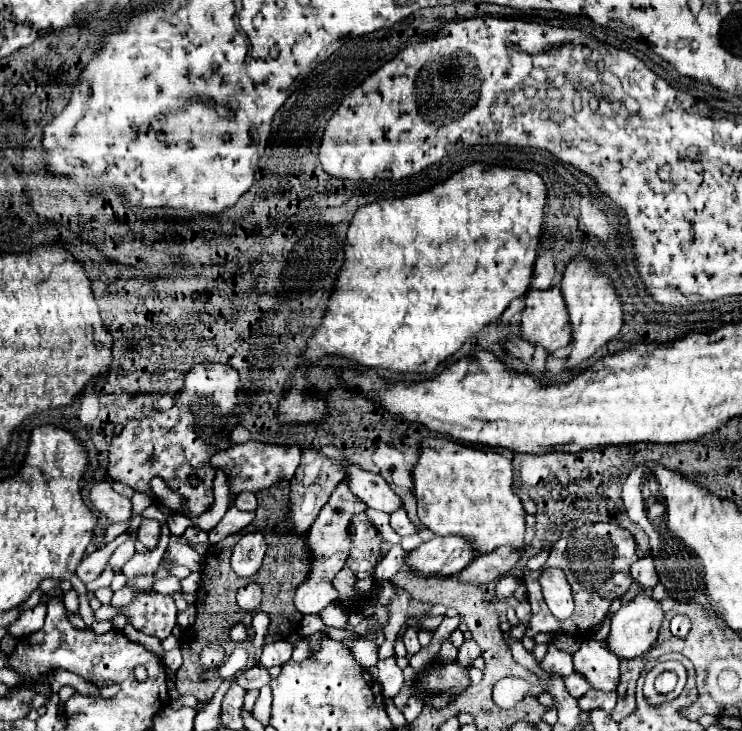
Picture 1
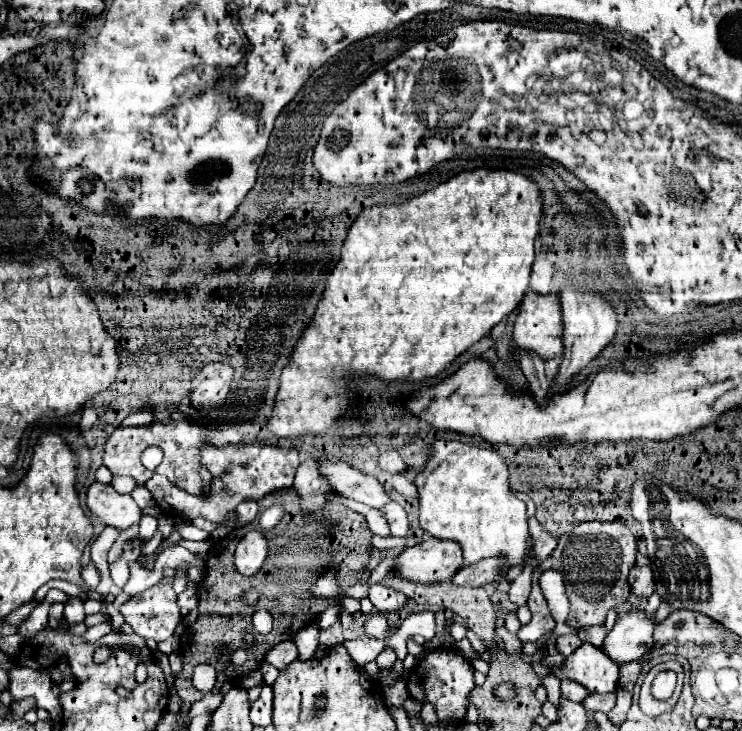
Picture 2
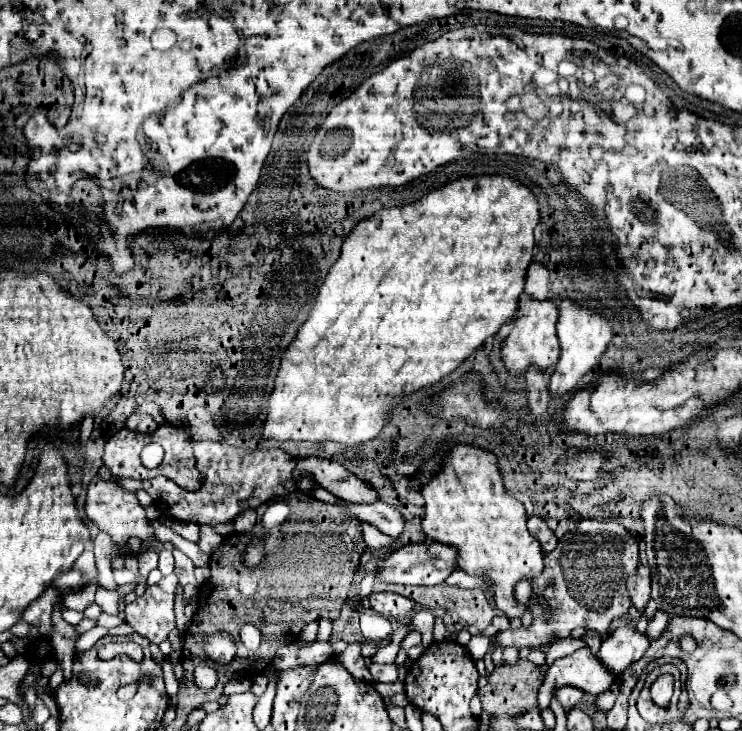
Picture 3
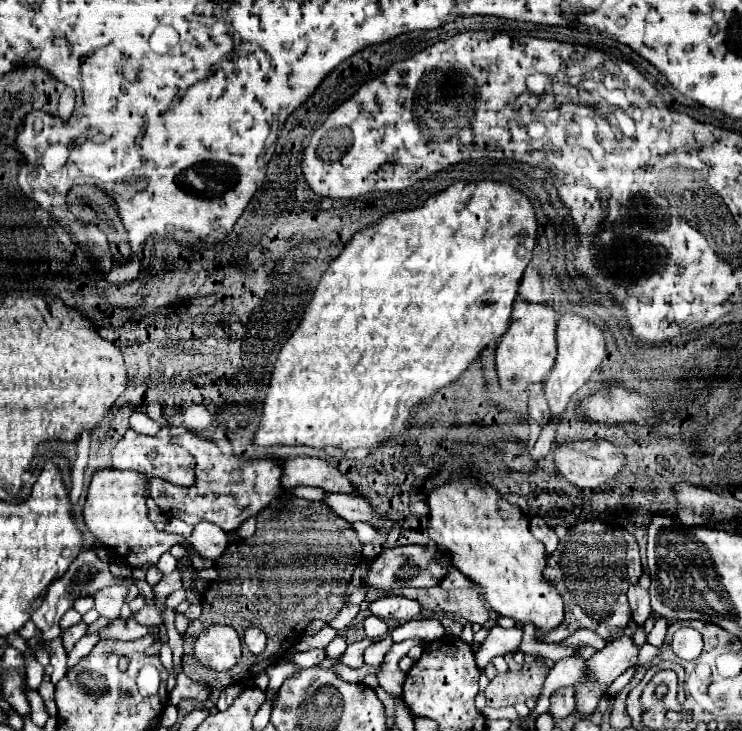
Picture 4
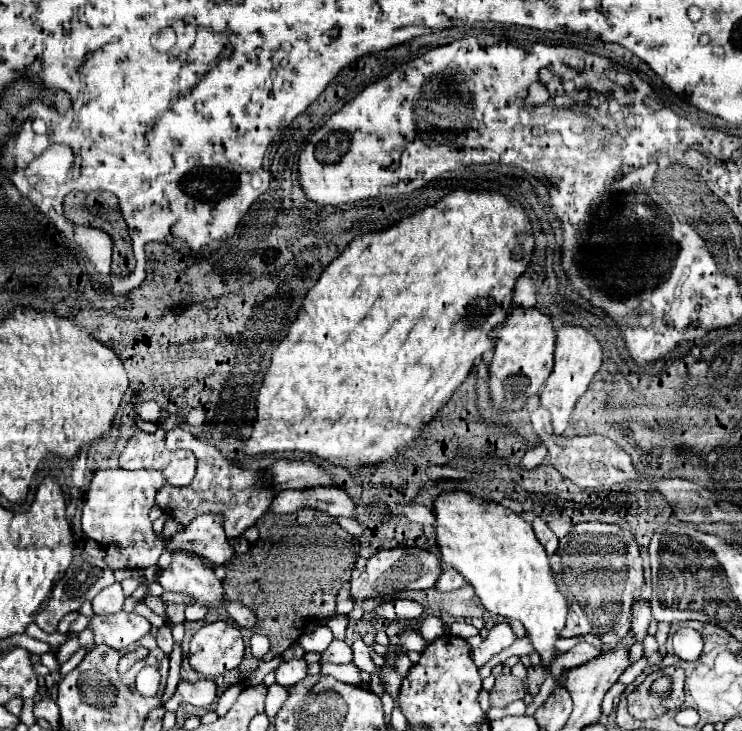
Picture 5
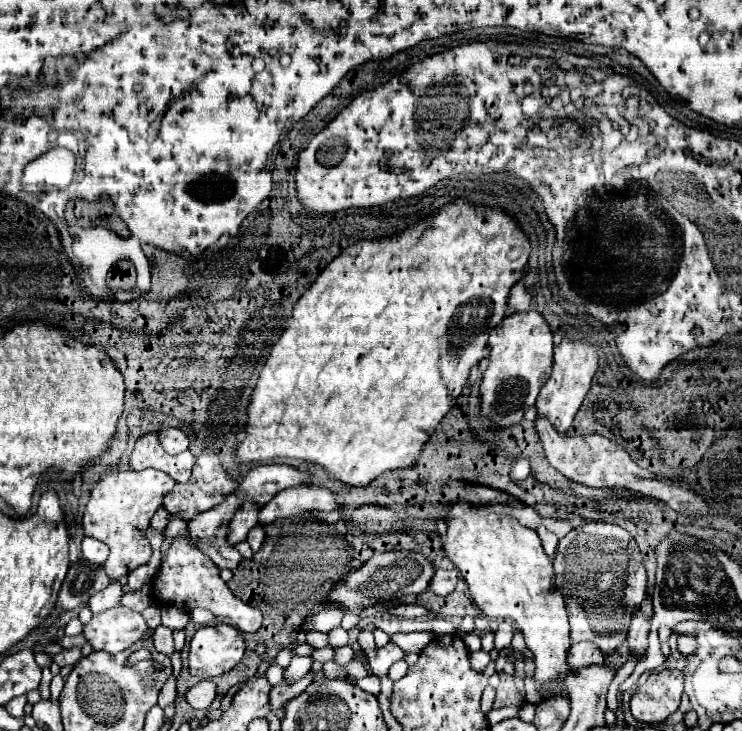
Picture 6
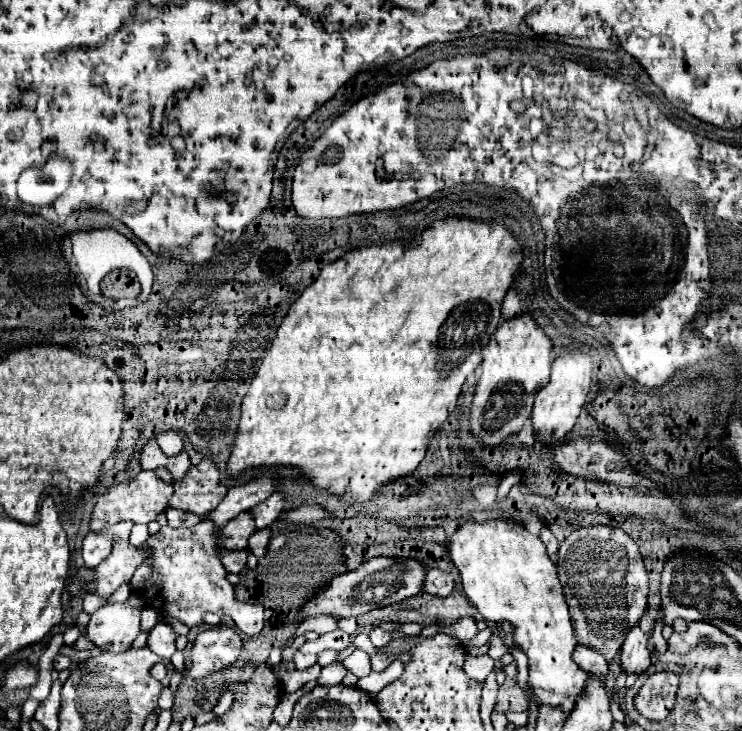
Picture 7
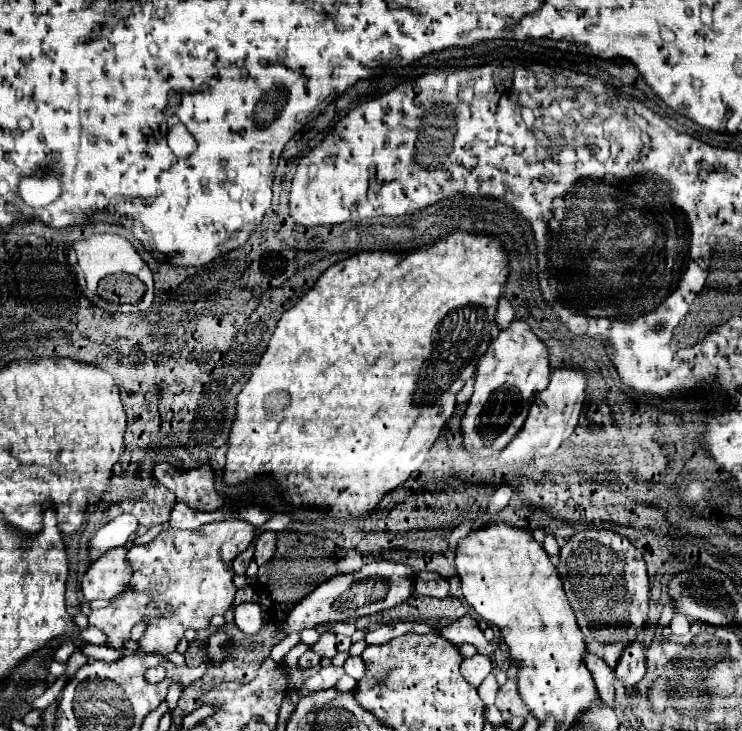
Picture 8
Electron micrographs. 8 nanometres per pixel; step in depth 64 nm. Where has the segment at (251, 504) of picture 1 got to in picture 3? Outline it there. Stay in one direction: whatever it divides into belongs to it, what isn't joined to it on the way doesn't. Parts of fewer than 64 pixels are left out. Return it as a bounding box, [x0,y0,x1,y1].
[234,508,256,532]

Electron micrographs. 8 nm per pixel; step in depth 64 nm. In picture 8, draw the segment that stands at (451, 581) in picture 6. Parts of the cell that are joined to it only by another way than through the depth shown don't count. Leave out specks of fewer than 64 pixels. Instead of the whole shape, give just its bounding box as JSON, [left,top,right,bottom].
[416,572,450,598]

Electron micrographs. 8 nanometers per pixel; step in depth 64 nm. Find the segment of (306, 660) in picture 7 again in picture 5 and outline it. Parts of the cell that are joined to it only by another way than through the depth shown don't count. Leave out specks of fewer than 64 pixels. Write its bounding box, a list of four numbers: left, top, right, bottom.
[276,660,308,686]

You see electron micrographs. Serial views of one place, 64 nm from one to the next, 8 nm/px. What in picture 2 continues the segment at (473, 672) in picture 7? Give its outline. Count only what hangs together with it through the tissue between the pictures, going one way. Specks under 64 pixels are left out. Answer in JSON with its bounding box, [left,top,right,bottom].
[518,522,636,642]

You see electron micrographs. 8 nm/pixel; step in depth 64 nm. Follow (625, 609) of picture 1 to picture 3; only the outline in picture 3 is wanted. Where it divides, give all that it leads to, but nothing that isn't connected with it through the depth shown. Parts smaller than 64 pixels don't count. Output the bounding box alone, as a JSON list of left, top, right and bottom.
[596,622,650,674]

